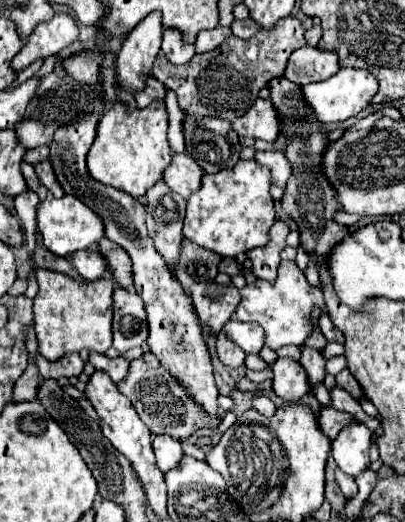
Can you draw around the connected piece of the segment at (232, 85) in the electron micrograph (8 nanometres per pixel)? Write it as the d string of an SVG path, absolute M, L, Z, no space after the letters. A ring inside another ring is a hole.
M285 17L281 23L275 23L273 31L259 31L253 39L239 39L231 35L221 47L195 55L191 63L181 67L171 65L165 55L159 53L153 63L153 77L177 93L183 111L233 121L237 115L243 115L249 109L249 103L257 99L259 89L263 89L269 79L285 73L289 55L303 45L307 45L307 41L301 19Z

